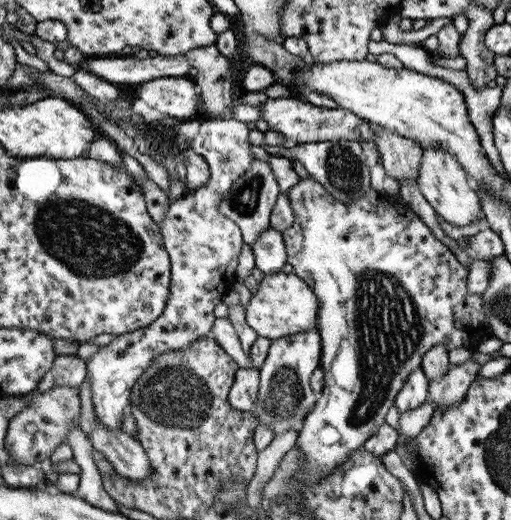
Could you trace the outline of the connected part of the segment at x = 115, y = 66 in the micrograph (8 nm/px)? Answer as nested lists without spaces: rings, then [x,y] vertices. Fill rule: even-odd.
[[[157,55],[140,59],[138,56],[86,57],[86,68],[113,85],[136,84],[165,76],[186,76],[192,64],[185,55]]]

